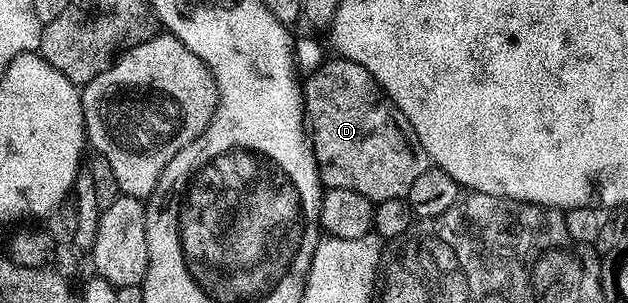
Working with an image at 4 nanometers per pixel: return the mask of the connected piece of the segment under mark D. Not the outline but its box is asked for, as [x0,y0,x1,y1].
[301,56,429,204]

